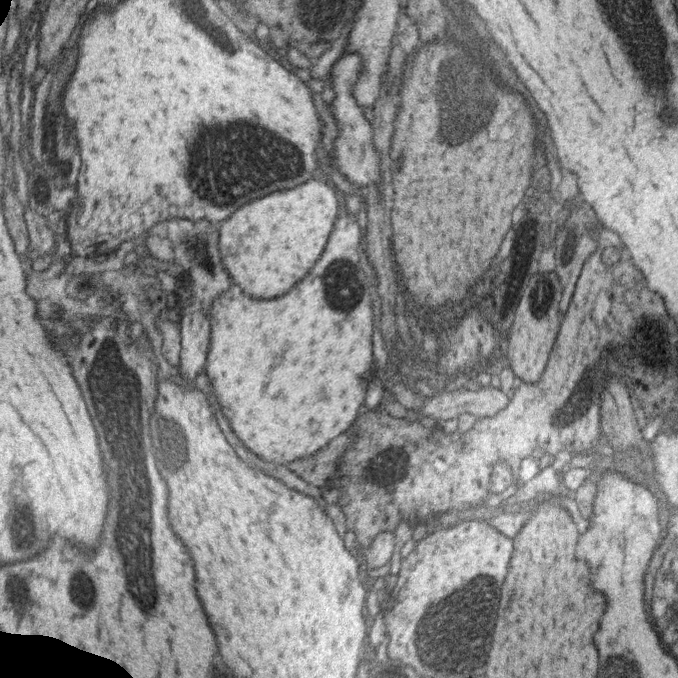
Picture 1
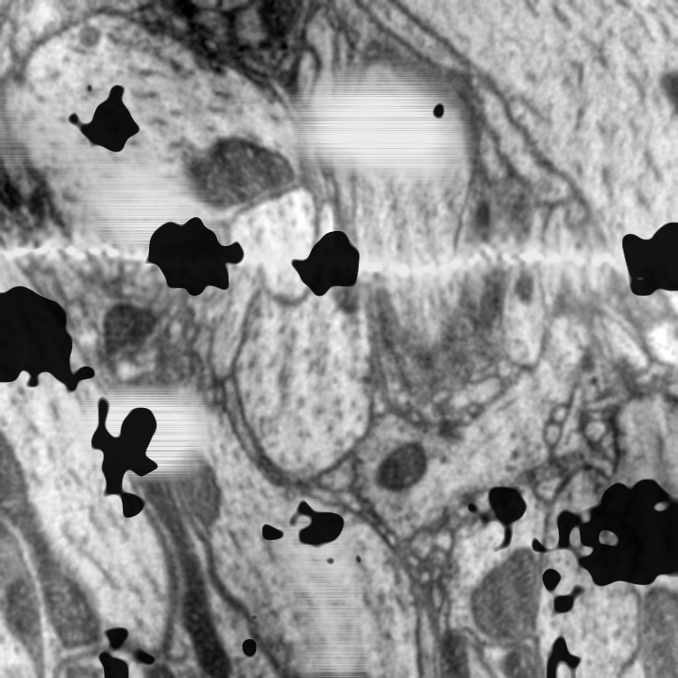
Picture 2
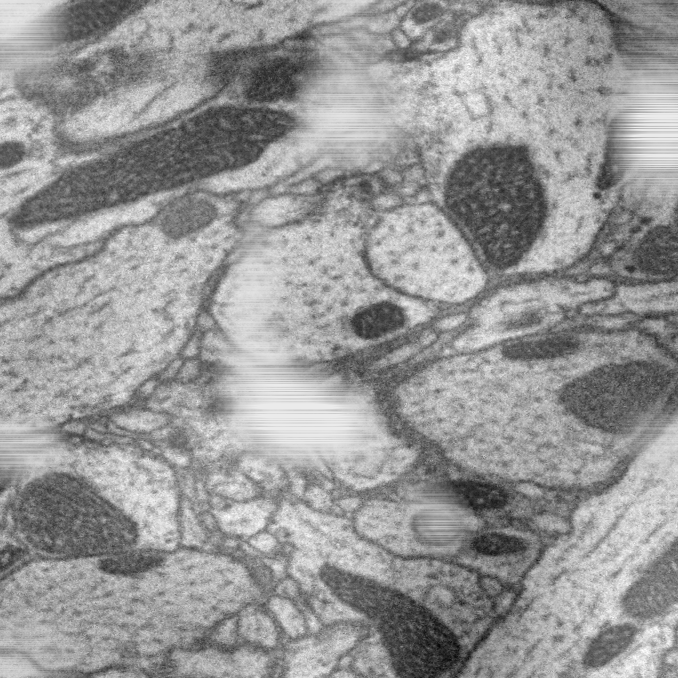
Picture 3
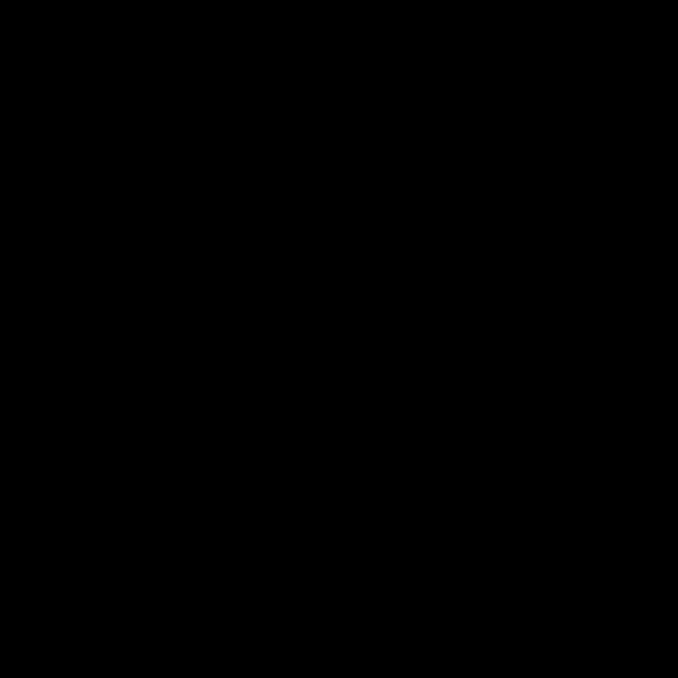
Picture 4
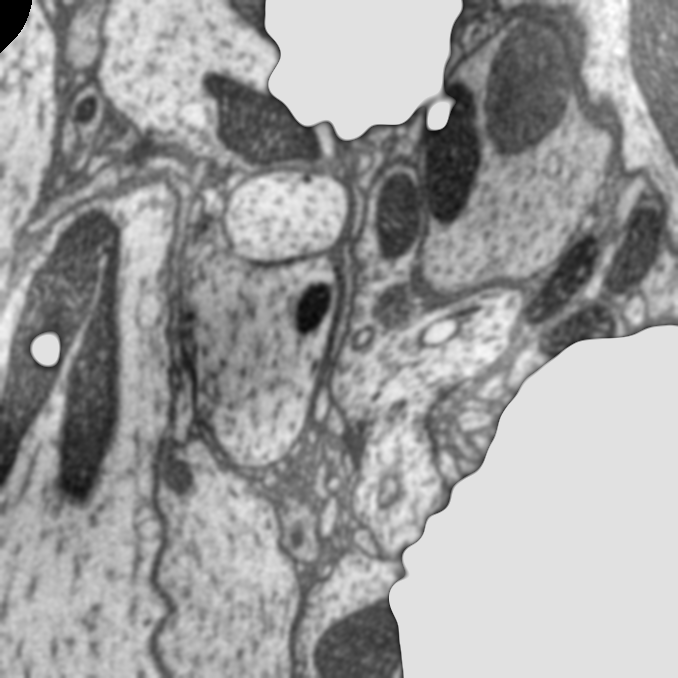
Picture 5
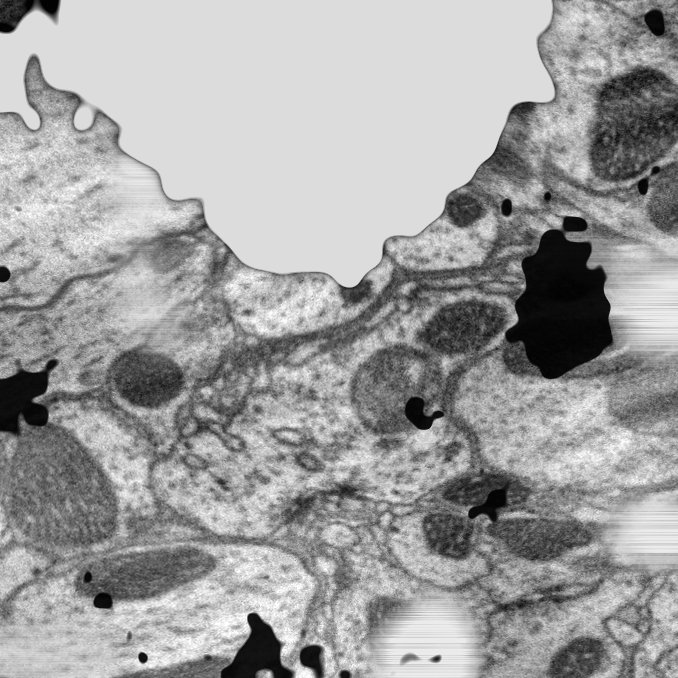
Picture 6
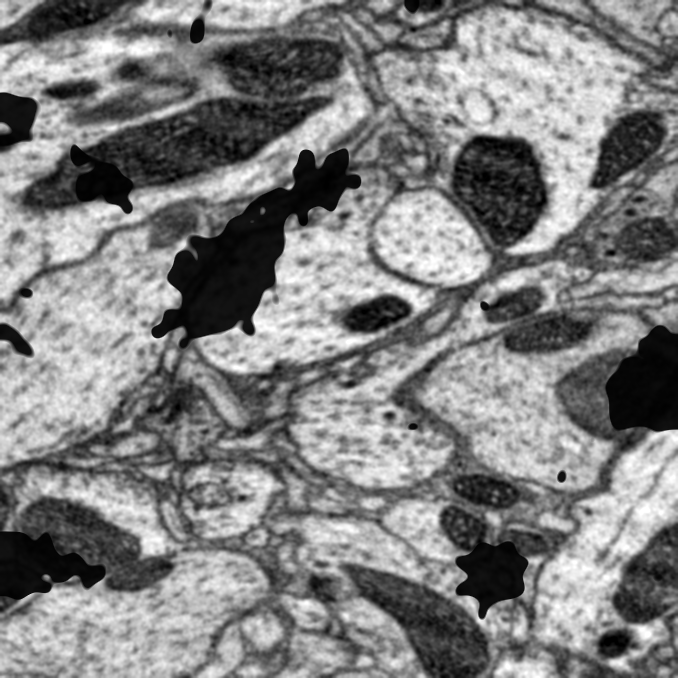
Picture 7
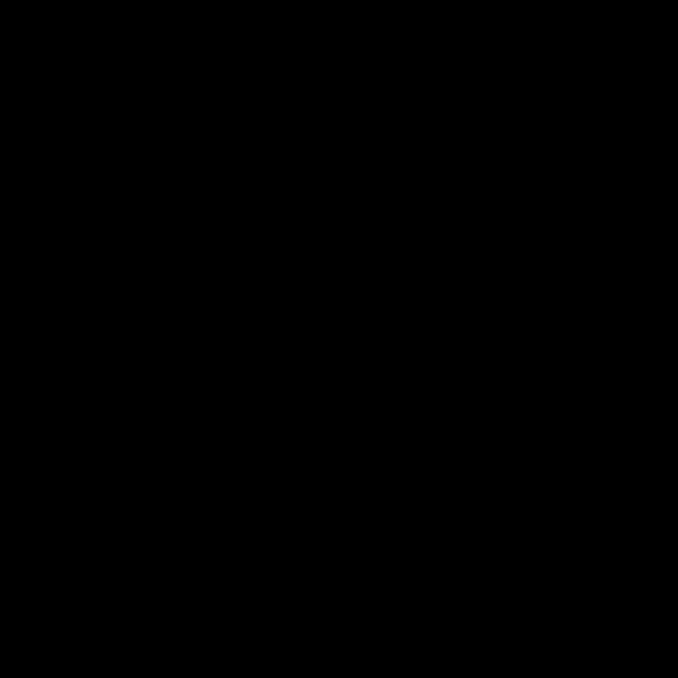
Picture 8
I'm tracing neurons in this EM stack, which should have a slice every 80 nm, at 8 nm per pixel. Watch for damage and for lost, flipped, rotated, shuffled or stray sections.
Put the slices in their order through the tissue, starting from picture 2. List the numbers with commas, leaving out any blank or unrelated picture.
2, 1, 3, 7, 5, 6

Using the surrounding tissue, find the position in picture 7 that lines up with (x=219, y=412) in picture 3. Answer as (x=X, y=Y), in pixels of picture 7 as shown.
(x=188, y=430)

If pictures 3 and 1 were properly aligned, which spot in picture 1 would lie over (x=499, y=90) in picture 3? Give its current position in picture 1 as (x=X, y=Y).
(x=127, y=128)

